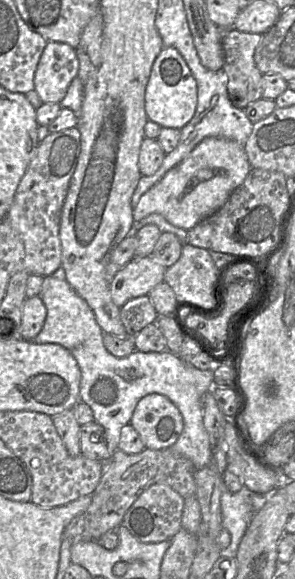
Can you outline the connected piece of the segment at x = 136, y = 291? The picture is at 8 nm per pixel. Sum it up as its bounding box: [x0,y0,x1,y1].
[109,256,166,308]

